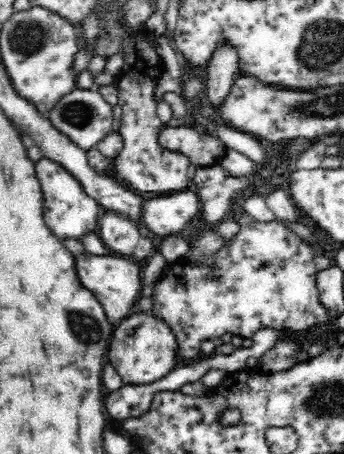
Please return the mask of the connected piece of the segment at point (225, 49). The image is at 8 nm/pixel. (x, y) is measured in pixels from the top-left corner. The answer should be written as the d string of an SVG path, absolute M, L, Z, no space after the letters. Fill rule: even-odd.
M227 42L220 43L212 53L212 57L208 59L208 65L204 70L207 70L206 95L210 109L218 110L231 93L234 79L239 71L237 59L235 47L231 47Z

